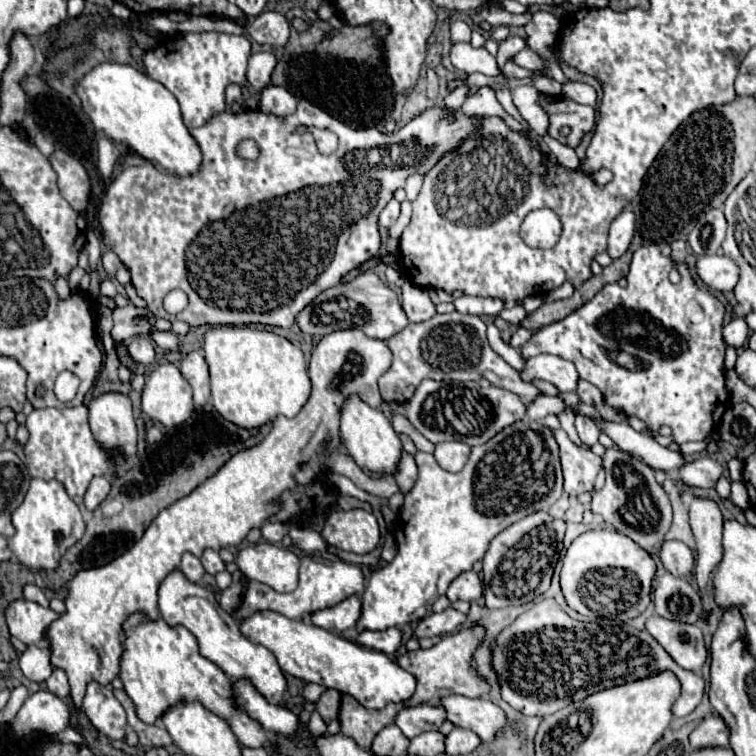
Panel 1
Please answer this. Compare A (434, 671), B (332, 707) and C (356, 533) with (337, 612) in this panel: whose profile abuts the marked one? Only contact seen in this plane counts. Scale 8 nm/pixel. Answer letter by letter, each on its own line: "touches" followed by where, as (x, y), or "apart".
A: apart
B: apart
C: apart

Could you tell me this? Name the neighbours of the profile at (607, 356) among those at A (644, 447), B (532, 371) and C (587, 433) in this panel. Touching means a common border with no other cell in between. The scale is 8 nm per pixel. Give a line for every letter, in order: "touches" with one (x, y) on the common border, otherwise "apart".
A: touches (655, 439)
B: touches (560, 357)
C: apart

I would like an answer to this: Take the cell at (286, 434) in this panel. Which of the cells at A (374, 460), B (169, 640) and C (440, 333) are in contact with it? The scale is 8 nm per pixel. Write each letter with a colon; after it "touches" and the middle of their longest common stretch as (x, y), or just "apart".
A: touches (342, 408)
B: touches (123, 634)
C: touches (390, 364)

